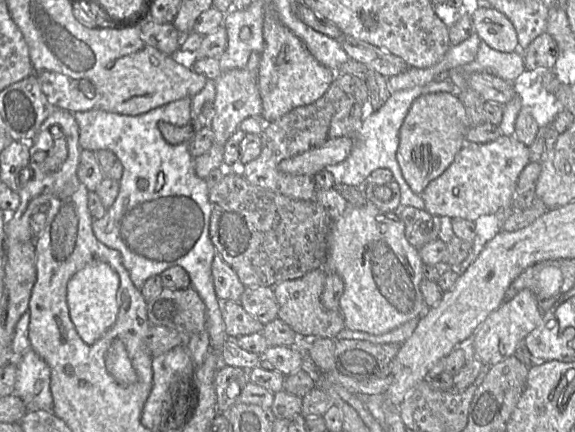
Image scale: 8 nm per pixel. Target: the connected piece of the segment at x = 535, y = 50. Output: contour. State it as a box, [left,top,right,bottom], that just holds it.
[523,32,559,70]

